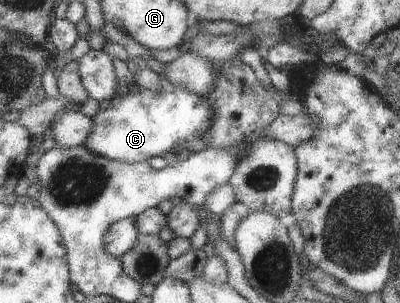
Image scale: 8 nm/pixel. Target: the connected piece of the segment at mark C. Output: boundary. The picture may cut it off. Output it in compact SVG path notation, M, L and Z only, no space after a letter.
M160 76L160 87L158 91L150 91L140 86L137 91L130 87L130 92L126 97L115 95L111 100L108 109L101 109L92 119L94 121L93 131L84 146L97 155L105 156L107 159L120 162L148 162L152 157L169 155L176 145L190 142L195 138L204 136L205 132L212 126L215 119L213 104L206 96L200 96L190 92L180 84L176 84L165 76Z

